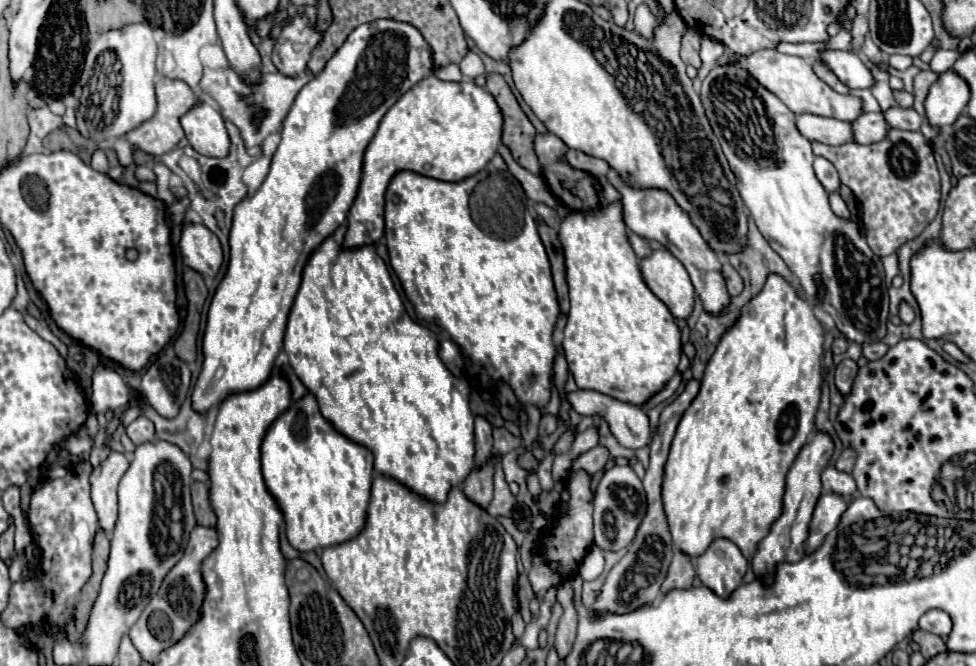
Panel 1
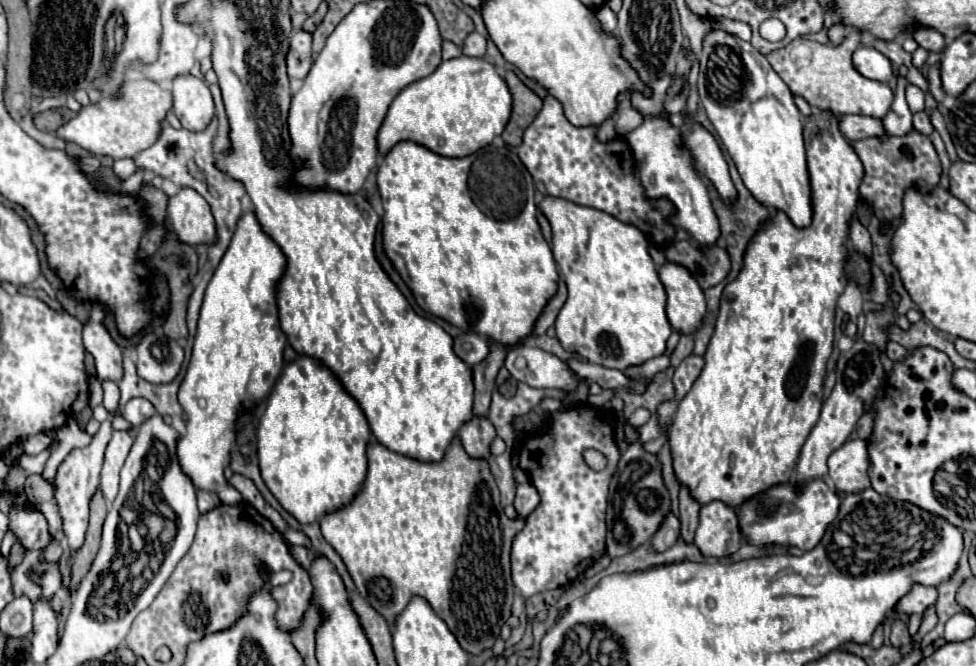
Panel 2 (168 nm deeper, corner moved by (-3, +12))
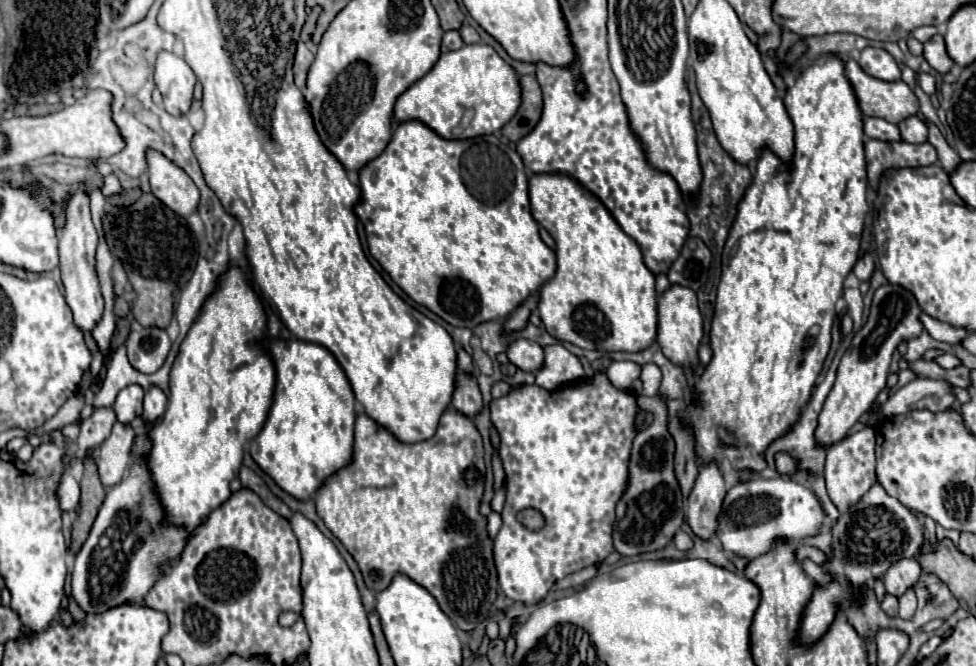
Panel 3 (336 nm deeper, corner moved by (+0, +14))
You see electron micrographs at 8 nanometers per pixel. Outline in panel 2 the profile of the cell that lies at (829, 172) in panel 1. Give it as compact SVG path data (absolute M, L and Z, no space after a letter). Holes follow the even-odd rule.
M813 114L805 126L805 150L807 150L807 166L809 166L809 178L811 178L811 190L813 190L813 222L811 226L797 230L789 218L783 212L777 212L775 218L769 224L763 224L761 228L767 228L759 232L753 242L749 244L745 252L745 264L737 280L725 286L723 296L721 296L721 308L719 308L719 318L715 324L715 332L711 336L711 342L705 352L705 366L695 380L693 388L687 392L687 396L679 402L677 408L677 428L675 428L675 418L673 426L669 432L669 446L671 446L671 456L673 456L673 470L677 476L679 486L687 488L691 498L697 500L699 504L709 504L709 500L721 500L723 504L729 504L733 508L739 508L745 500L753 498L755 494L761 494L773 486L787 484L791 480L791 474L795 470L799 450L803 442L807 440L811 428L815 426L823 402L823 378L825 378L825 364L827 358L831 356L833 348L833 320L835 320L835 304L839 294L845 290L845 274L843 274L843 262L845 262L845 242L849 236L849 218L855 212L855 204L859 200L857 188L863 176L863 164L855 150L851 148L849 140L839 132L837 128L837 118L827 118L825 114Z

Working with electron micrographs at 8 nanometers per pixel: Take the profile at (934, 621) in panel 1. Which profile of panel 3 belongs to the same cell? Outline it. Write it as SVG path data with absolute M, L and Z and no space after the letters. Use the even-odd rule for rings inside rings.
M900 558L884 574L886 592L892 594L892 596L902 596L906 592L906 588L910 588L912 584L918 582L920 572L922 570L920 570L920 566L914 558Z

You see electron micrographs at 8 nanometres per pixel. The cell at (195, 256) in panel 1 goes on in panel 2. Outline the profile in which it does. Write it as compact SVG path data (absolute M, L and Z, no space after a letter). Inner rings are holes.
M181 188L177 196L169 198L167 216L179 242L189 246L213 244L217 228L209 204L191 188Z

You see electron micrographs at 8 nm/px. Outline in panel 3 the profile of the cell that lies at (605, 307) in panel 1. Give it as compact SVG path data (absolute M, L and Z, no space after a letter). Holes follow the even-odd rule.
M534 174L528 180L530 208L538 224L542 224L556 242L556 274L542 284L538 312L550 336L572 342L584 350L604 352L638 352L648 348L656 338L656 290L654 274L644 266L638 244L620 228L608 208L568 174Z

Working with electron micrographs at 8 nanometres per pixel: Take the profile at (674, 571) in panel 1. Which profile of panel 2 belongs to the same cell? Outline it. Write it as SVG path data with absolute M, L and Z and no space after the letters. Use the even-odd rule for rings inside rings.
M685 488L679 492L679 520L681 520L681 538L691 544L693 542L693 532L697 530L697 512L699 502L695 502Z

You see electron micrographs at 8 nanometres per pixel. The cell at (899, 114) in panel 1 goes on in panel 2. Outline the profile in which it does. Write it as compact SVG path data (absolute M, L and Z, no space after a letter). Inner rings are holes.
M915 112L913 114L913 128L919 130L921 134L927 134L927 136L933 132L933 126L931 126L929 116L925 112Z

